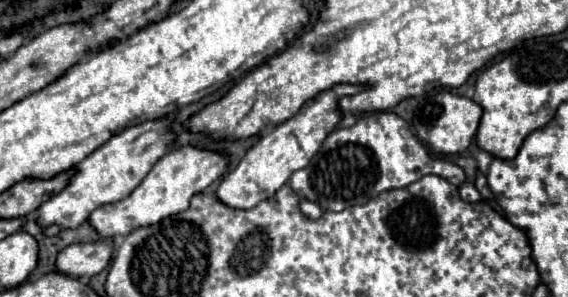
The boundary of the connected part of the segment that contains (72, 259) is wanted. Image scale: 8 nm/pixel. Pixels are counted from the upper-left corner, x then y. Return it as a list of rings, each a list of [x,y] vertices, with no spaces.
[[[101,240],[95,244],[73,244],[57,254],[57,272],[67,276],[95,276],[111,262],[111,244]]]

